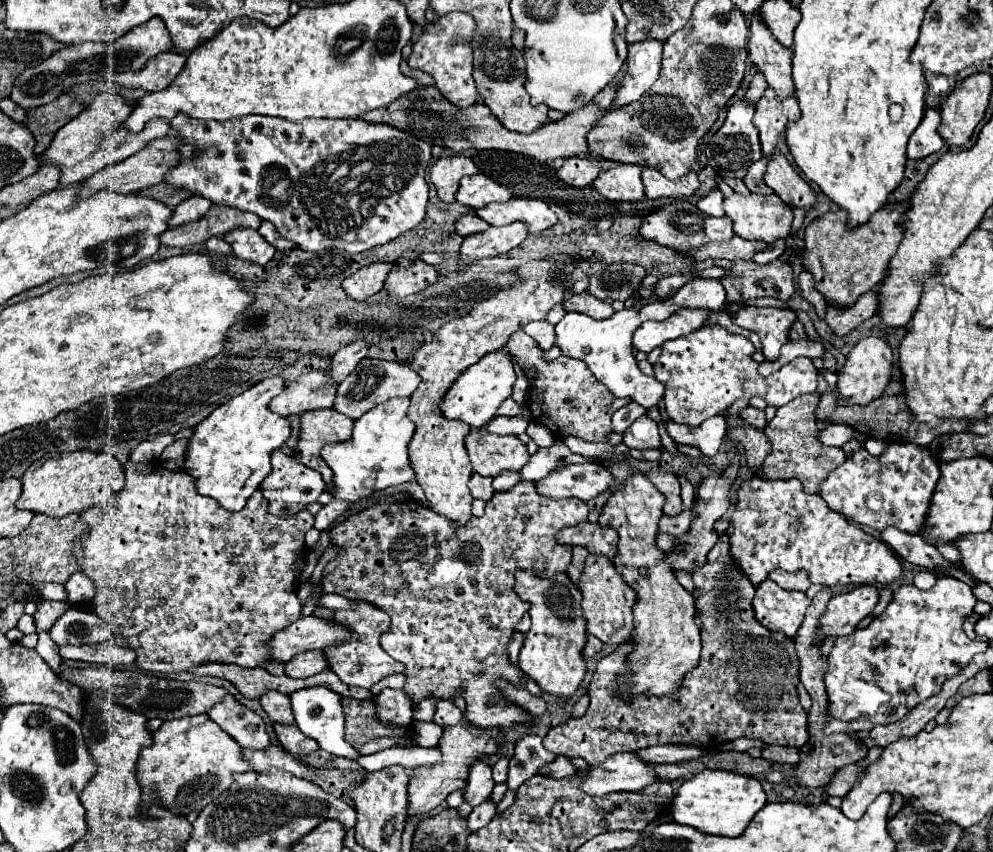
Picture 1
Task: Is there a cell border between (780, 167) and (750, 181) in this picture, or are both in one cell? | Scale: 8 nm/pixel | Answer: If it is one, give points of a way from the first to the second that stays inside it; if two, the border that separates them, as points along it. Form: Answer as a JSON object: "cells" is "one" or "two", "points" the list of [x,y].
{"cells":"two","points":[[770,156],[771,162],[768,166],[767,172],[765,173],[764,180],[765,183],[774,192]]}

